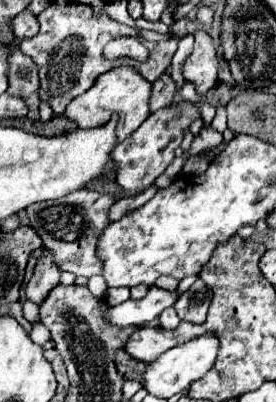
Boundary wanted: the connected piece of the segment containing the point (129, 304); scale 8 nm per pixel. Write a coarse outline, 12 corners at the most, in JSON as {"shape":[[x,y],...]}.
{"shape":[[150,287],[140,301],[106,307],[114,327],[142,327],[172,307],[178,293]]}

